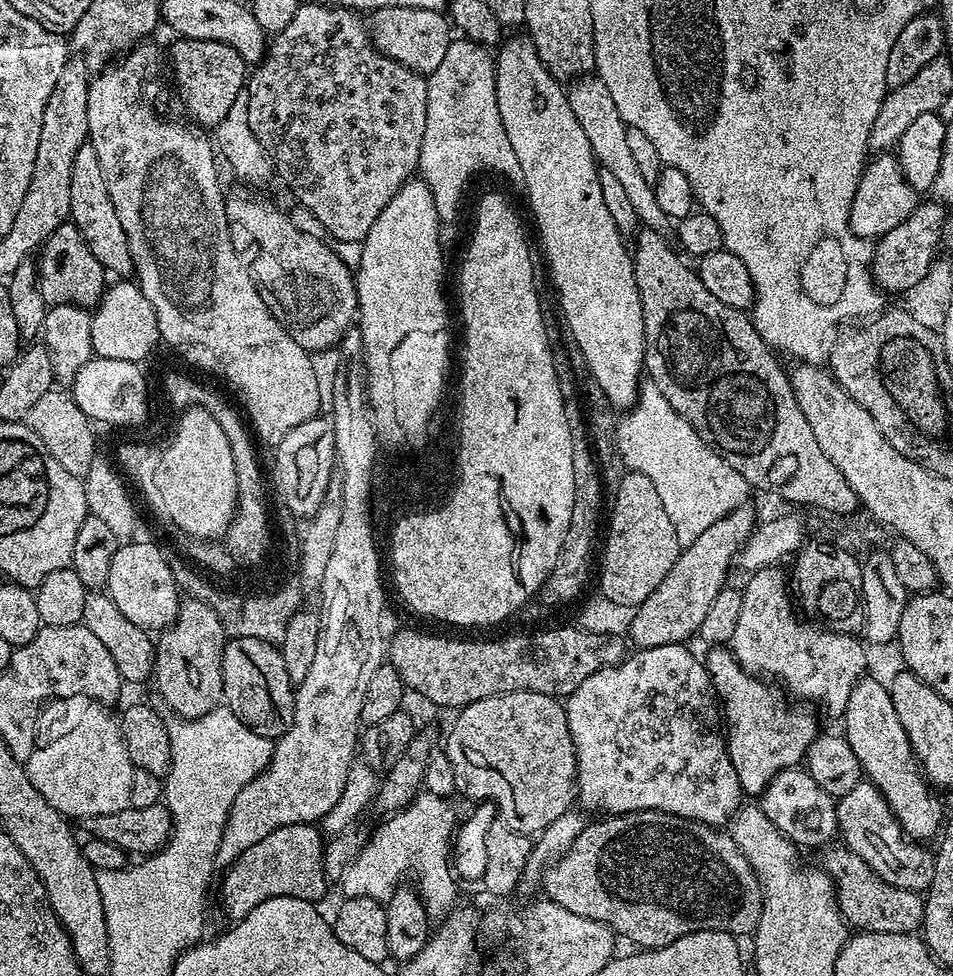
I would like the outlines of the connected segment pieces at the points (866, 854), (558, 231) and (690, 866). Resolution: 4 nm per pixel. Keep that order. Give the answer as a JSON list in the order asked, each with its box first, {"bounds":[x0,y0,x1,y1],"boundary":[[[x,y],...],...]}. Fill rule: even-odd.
[{"bounds":[836,779,935,893],"boundary":[[[861,779],[860,784],[850,790],[850,794],[836,800],[836,817],[838,836],[843,847],[858,854],[858,858],[862,858],[870,870],[894,886],[911,892],[927,893],[934,878],[935,855],[931,851],[927,852],[923,843],[904,835],[904,827],[896,820],[886,798],[873,786],[871,780]]]},{"bounds":[494,40,645,409],"boundary":[[[507,40],[499,45],[500,53],[497,51],[494,56],[496,97],[500,111],[504,113],[510,146],[514,146],[514,155],[518,157],[519,179],[524,180],[528,204],[536,215],[536,228],[540,231],[540,244],[544,247],[544,256],[552,271],[550,280],[558,297],[563,323],[566,328],[568,323],[568,328],[596,379],[595,387],[600,392],[611,394],[614,404],[624,404],[631,409],[640,391],[645,366],[642,302],[638,298],[638,286],[635,285],[629,245],[624,245],[624,240],[620,237],[623,236],[622,229],[614,226],[614,218],[610,218],[610,210],[606,210],[606,202],[602,202],[602,186],[598,186],[600,168],[586,133],[582,131],[582,126],[578,126],[574,110],[570,110],[565,85],[548,73],[531,40]]]},{"bounds":[542,812,764,950],"boundary":[[[625,812],[623,814],[608,814],[603,818],[593,820],[596,820],[593,824],[592,821],[585,823],[578,838],[565,850],[563,856],[545,868],[542,889],[544,888],[543,895],[547,899],[558,902],[558,906],[566,906],[566,910],[570,910],[573,914],[582,914],[582,918],[594,918],[594,922],[607,924],[617,937],[625,936],[626,939],[633,940],[636,946],[644,950],[665,948],[670,946],[670,942],[703,928],[729,932],[731,936],[737,938],[751,937],[755,933],[764,905],[764,890],[761,888],[746,854],[742,854],[742,850],[738,850],[738,846],[727,831],[719,832],[718,829],[711,828],[711,823],[703,820],[690,820],[687,816],[675,816],[672,812]]]}]

